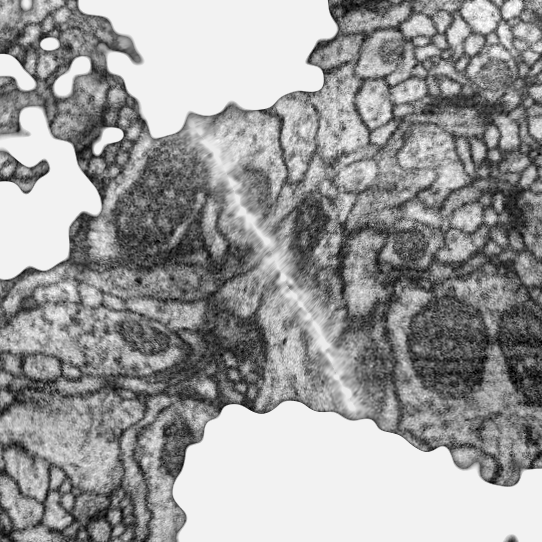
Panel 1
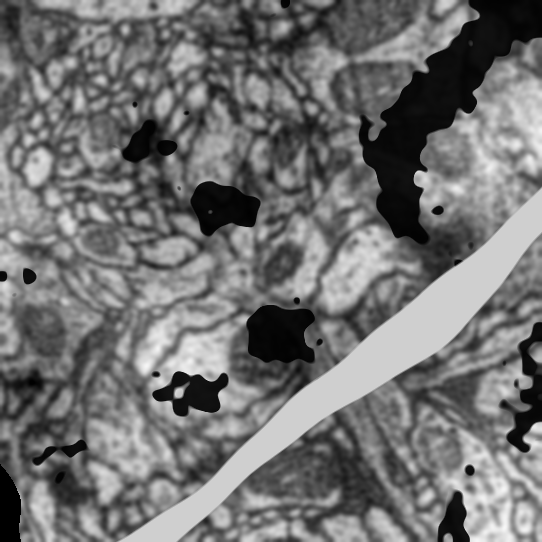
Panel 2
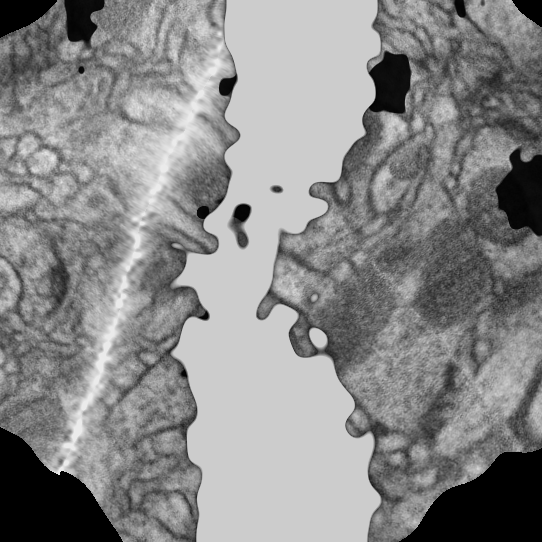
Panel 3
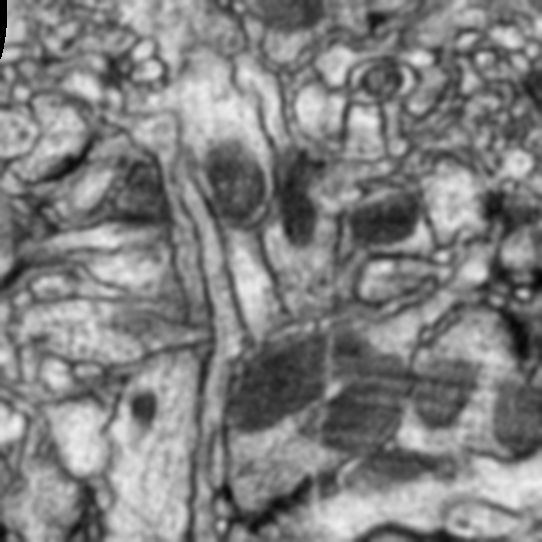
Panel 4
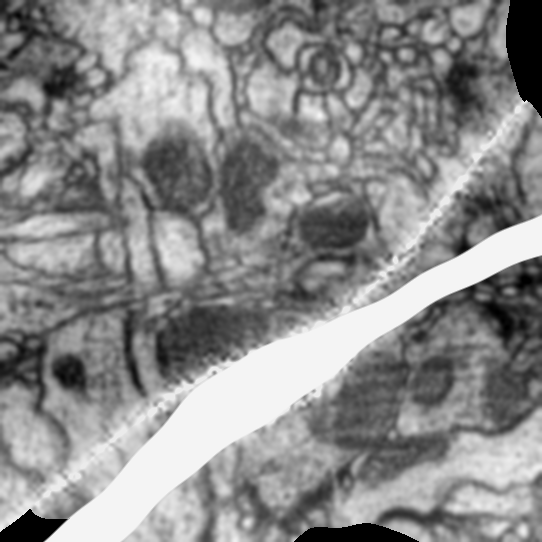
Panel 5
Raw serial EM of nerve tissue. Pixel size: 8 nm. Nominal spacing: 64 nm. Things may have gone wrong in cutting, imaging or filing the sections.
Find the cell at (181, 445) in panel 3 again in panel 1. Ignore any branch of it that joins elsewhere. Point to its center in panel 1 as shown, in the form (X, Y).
(44, 368)

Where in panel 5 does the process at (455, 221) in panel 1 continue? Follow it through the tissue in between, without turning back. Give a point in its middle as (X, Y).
(441, 256)

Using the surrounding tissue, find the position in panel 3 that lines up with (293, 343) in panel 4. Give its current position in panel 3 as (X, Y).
(336, 287)

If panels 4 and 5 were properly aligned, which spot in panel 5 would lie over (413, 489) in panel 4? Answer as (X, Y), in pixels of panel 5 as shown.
(412, 473)

